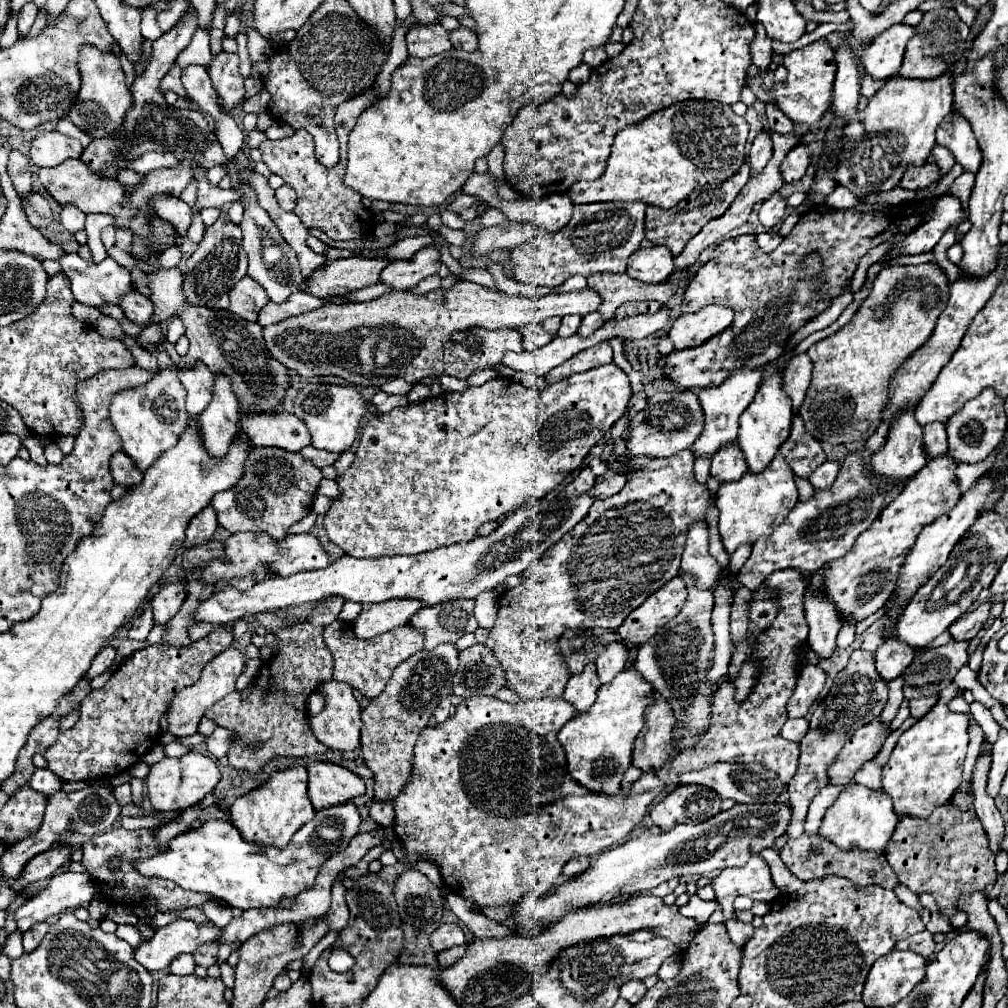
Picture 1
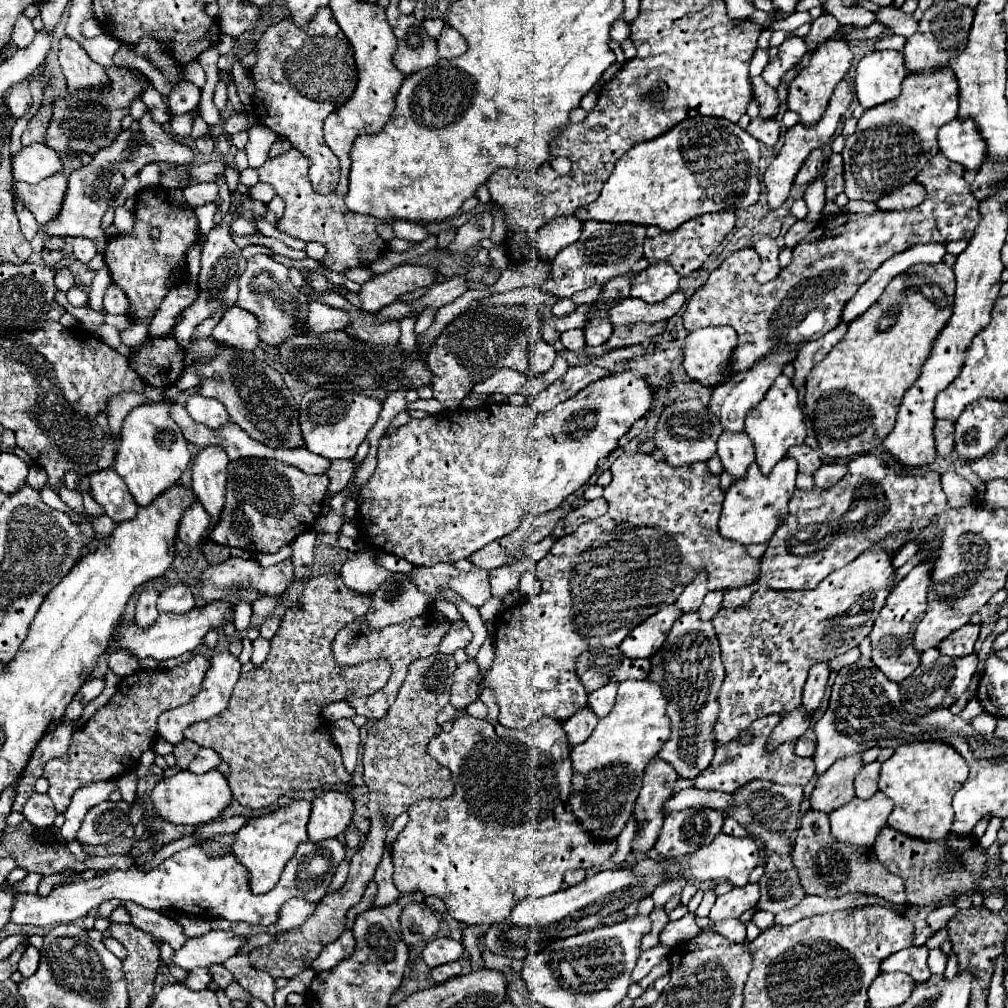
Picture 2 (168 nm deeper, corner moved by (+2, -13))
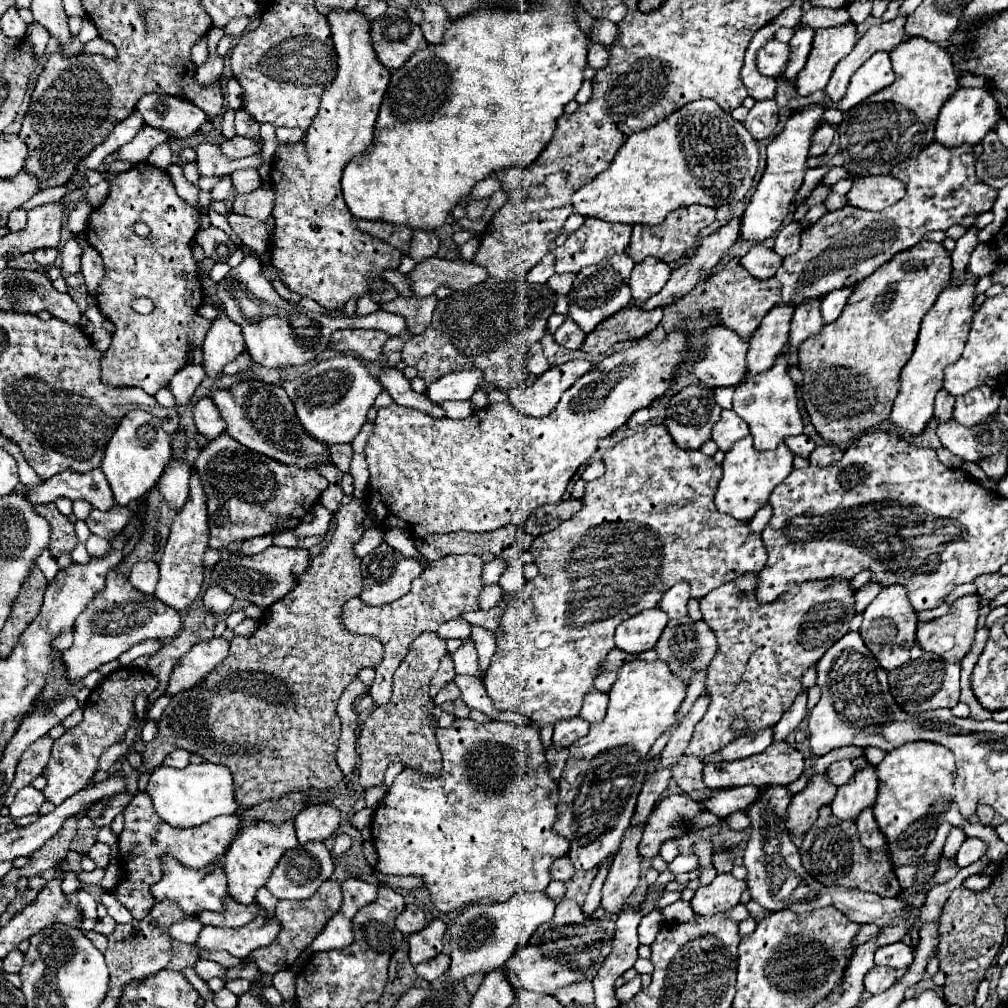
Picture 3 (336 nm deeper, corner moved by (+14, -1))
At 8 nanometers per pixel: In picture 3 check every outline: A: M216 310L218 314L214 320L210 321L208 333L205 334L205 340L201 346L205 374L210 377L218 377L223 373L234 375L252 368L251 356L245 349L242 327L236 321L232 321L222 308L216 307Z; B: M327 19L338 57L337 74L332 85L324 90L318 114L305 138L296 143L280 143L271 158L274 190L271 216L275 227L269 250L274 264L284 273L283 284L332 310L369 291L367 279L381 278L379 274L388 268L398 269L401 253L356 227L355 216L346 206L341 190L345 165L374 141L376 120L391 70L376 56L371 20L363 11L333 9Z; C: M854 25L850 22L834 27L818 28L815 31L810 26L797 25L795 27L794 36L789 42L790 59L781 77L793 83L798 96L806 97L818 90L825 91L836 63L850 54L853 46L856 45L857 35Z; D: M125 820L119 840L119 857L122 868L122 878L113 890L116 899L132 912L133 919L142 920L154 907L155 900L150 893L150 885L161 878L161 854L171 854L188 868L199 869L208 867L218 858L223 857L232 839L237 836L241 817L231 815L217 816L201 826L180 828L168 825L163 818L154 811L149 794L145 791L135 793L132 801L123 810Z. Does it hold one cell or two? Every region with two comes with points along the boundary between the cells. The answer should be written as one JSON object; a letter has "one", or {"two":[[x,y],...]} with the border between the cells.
{"A":{"two":[[245,352],[241,352],[226,363],[221,369],[223,372]]},"B":"one","C":{"two":[[815,31],[807,58],[795,74],[793,82]]},"D":"one"}

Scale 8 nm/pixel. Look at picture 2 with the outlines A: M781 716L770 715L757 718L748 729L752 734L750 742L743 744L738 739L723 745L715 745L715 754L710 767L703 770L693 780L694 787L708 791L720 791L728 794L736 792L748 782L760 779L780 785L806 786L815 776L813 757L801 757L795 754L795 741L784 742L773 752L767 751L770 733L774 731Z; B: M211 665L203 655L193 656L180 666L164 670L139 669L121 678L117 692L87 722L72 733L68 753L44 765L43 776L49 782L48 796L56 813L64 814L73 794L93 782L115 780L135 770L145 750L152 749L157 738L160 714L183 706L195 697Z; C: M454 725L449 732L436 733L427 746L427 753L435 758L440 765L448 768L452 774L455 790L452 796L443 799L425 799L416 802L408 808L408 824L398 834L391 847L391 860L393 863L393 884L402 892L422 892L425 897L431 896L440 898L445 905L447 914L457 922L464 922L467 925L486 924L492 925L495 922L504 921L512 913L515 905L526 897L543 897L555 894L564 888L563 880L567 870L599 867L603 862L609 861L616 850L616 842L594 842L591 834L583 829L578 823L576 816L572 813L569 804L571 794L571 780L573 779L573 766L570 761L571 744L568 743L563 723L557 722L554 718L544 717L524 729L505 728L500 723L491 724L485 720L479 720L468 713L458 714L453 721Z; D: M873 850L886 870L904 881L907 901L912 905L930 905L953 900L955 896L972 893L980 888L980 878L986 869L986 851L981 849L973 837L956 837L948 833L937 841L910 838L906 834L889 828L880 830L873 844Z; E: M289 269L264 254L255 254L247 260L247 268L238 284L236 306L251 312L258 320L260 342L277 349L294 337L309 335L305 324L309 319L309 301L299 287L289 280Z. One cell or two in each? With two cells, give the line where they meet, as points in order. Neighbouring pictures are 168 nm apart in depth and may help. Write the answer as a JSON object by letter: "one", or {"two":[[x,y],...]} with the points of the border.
{"A":"one","B":"one","C":"one","D":"one","E":"one"}

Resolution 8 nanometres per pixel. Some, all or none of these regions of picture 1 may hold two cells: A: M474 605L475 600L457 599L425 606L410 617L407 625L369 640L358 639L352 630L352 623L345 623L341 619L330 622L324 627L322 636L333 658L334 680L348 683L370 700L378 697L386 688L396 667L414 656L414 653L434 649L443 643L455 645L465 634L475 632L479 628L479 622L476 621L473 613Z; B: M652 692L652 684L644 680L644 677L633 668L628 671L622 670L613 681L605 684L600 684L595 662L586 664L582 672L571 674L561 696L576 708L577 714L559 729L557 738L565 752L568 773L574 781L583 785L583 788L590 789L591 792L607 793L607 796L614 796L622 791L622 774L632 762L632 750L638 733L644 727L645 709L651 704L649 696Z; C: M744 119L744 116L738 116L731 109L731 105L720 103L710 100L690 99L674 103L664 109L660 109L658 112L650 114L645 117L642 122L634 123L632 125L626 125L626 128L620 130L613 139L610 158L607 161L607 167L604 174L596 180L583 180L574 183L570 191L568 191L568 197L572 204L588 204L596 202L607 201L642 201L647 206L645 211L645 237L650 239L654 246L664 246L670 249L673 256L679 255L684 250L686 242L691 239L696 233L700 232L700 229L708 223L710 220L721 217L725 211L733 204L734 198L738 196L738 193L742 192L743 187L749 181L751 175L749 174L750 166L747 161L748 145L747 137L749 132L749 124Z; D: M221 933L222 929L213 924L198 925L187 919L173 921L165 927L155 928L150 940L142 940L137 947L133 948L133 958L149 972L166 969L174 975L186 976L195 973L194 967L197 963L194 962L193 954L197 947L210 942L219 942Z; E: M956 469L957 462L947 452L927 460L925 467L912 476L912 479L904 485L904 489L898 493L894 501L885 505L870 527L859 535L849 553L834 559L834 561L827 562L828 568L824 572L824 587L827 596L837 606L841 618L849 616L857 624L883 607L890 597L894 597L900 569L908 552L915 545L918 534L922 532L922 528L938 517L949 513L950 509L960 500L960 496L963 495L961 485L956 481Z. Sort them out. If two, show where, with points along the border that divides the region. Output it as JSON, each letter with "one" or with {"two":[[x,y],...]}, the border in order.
{"A":{"two":[[407,625],[409,624],[419,632],[423,639],[423,649]]},"B":{"two":[[601,684],[591,705],[584,711],[577,713]]},"C":{"two":[[746,160],[732,176],[697,186],[674,207],[647,206]]},"D":{"two":[[192,954],[190,952],[178,954],[167,965],[166,969]]},"E":"one"}

